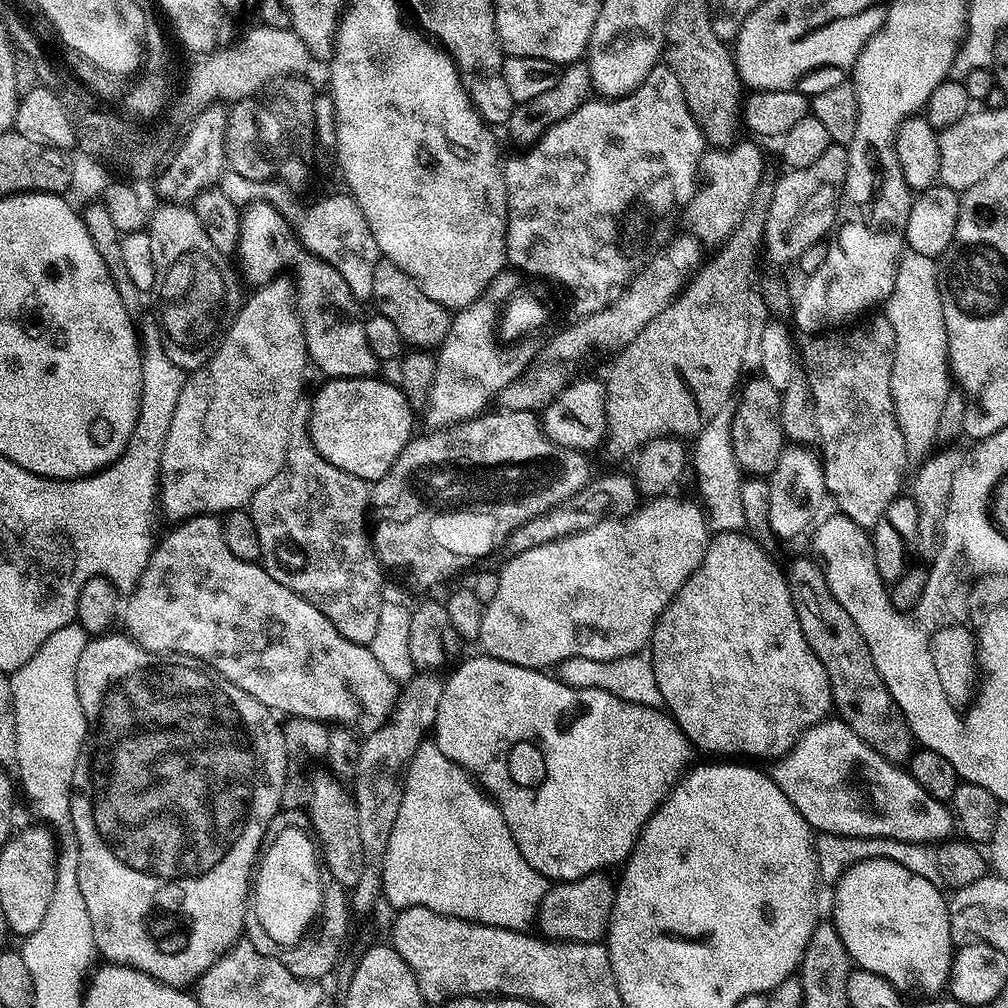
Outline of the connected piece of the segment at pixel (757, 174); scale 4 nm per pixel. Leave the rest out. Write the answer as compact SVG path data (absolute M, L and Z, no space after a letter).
M737 144L731 147L713 147L705 151L702 161L702 180L697 194L686 209L686 220L692 223L691 231L701 241L723 241L742 222L742 214L750 206L754 194L761 191L760 179L764 176L764 156L756 144Z

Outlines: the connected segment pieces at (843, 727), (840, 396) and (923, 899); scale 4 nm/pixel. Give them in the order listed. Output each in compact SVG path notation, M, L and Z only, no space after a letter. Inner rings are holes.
M829 718L804 732L784 757L771 765L772 781L795 802L798 814L817 833L830 836L873 836L883 840L897 840L907 844L936 846L947 841L954 832L954 817L949 805L943 800L936 800L903 767L890 763L882 754L878 754L854 730L839 718Z
M884 314L873 320L863 320L856 322L861 324L853 323L839 330L813 335L809 339L812 341L802 348L802 372L812 391L812 405L816 411L816 425L820 435L818 448L824 451L822 467L827 495L836 499L840 507L837 509L843 515L858 526L872 530L882 514L886 514L886 506L890 506L890 502L901 495L903 488L900 487L906 484L904 471L910 467L910 461L906 438L896 417L892 397L892 367L896 353L894 330Z
M864 860L840 877L834 891L836 909L831 919L842 934L842 942L846 942L846 950L856 968L865 968L870 970L870 974L886 978L886 982L890 982L901 994L916 991L925 998L936 998L947 989L954 945L950 938L948 900L934 882L926 882L926 878L914 874L914 870L906 870L906 866L898 862Z

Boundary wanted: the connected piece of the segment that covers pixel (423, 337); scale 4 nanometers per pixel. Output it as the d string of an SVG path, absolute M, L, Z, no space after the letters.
M383 258L377 260L374 266L372 300L374 305L376 304L375 311L381 316L390 318L398 334L402 334L405 345L413 346L415 349L439 349L452 324L449 309L431 300L416 281L411 280L401 268L394 266L394 262Z

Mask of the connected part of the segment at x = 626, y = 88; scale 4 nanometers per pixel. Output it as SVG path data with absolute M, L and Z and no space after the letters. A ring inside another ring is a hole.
M598 14L598 22L594 22L592 37L588 43L586 63L592 74L592 82L598 82L595 89L601 97L615 98L624 96L636 89L650 74L650 70L661 63L664 50L664 38L658 38L658 28L664 28L665 24L656 24L656 38L630 38L620 36L626 34L626 30L612 28L614 18ZM608 18L608 24L606 24ZM612 32L616 36L612 36Z

